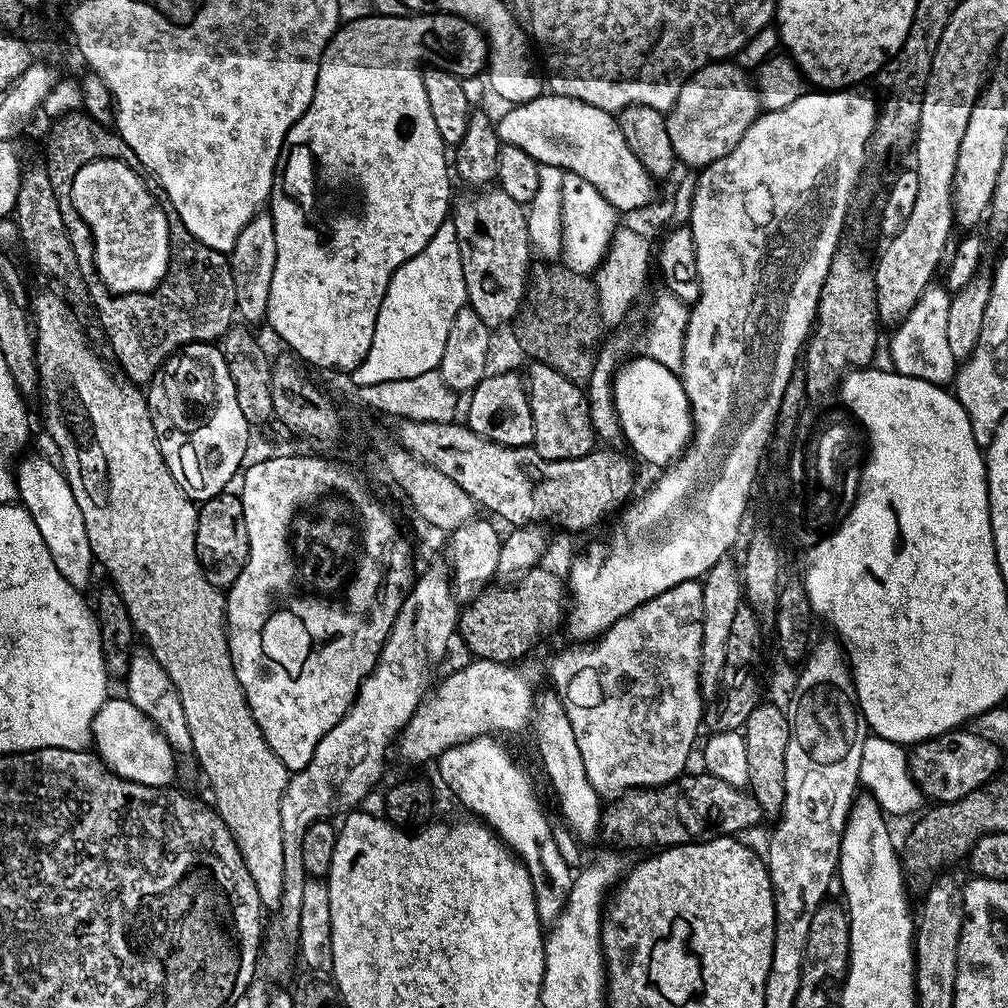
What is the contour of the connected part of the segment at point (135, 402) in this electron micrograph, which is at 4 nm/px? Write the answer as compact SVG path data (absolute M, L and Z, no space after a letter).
M59 291L40 292L31 297L30 311L34 321L34 335L36 337L36 358L38 361L38 388L44 391L44 416L48 419L48 432L52 435L52 440L56 443L56 448L60 451L58 457L62 465L64 477L70 482L70 490L74 490L74 498L78 498L78 507L82 510L82 518L86 518L86 534L90 538L90 550L95 563L100 564L108 571L107 578L112 587L116 588L126 604L126 610L132 619L135 631L139 639L146 645L148 651L154 654L154 658L170 674L170 682L178 690L182 698L182 710L186 713L186 726L190 726L190 738L192 739L191 755L196 756L200 763L200 768L204 771L204 776L208 779L208 784L212 787L212 792L216 795L214 810L222 818L227 835L236 844L240 851L240 858L243 860L246 870L250 870L250 878L254 878L254 886L258 890L258 898L265 909L275 909L282 898L284 889L284 855L282 854L282 798L290 779L290 773L286 765L270 750L258 722L254 722L254 714L246 702L246 694L238 682L238 674L234 670L234 662L230 654L228 645L228 630L226 627L226 596L221 589L210 586L206 574L202 570L200 560L196 556L196 513L197 505L185 494L182 486L174 482L174 474L166 466L166 462L160 453L160 445L156 438L156 423L152 421L152 410L145 393L137 385L127 379L112 377L110 369L104 365L104 360L88 345L88 336L84 333L84 328L80 325L78 317L72 313L72 308L67 304Z

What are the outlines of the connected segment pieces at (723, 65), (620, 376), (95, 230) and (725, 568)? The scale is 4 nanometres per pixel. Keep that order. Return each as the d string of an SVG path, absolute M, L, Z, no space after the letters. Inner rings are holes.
M713 62L698 69L688 78L681 88L674 106L666 114L666 130L670 130L670 146L674 146L674 154L681 165L689 164L692 170L703 170L707 164L713 164L718 158L730 154L734 146L750 130L750 126L760 115L762 105L760 93L750 83L750 76L736 62Z
M640 354L637 360L629 359L617 371L612 397L623 439L628 439L637 457L640 455L646 463L659 466L671 466L683 457L694 439L694 425L684 382L677 373L662 366L662 362L654 362L647 354Z
M96 159L76 173L72 184L72 200L76 215L83 218L93 235L94 262L97 279L113 294L150 292L159 287L168 274L169 222L167 211L150 194L144 179L118 159Z
M732 558L719 560L703 577L704 593L702 594L702 650L698 678L700 679L700 694L705 701L715 700L722 678L722 670L726 666L726 642L730 642L730 626L734 623L734 614L742 603L742 572Z

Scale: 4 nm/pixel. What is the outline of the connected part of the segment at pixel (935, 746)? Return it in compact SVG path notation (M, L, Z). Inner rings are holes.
M957 730L915 745L908 752L908 769L912 781L929 801L949 804L966 798L966 794L983 789L989 783L987 780L999 770L1004 759L1005 753L999 745L982 738L975 730Z

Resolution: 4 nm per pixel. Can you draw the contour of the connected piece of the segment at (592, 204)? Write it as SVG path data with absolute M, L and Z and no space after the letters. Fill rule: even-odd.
M565 172L561 190L562 253L560 262L568 270L589 277L600 267L612 243L619 215L590 182L578 174Z

